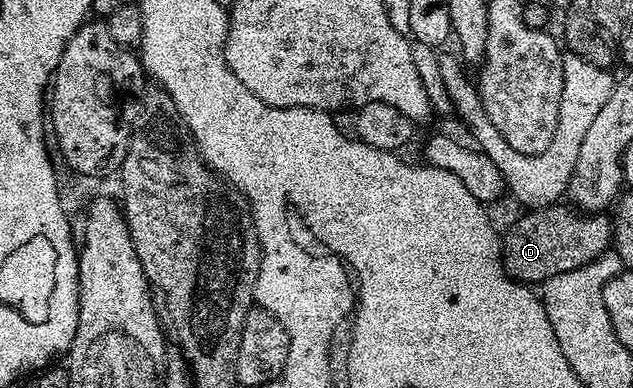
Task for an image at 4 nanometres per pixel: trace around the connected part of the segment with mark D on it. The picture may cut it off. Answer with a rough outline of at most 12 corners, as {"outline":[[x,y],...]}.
{"outline":[[542,204],[506,234],[511,278],[544,284],[610,249],[612,221]]}

